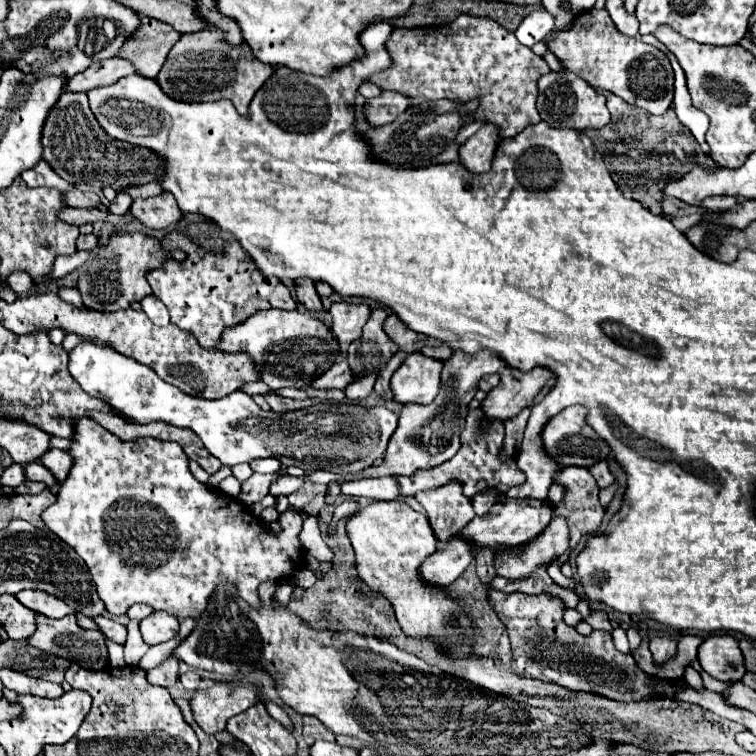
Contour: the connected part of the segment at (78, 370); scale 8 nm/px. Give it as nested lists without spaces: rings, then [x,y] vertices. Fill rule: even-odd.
[[[81,343],[69,353],[68,370],[81,389],[91,397],[109,403],[117,415],[133,423],[165,421],[177,427],[193,429],[207,451],[225,465],[237,465],[257,457],[277,457],[283,467],[297,465],[301,469],[323,469],[339,475],[357,475],[383,457],[387,441],[397,427],[397,413],[387,407],[361,405],[313,405],[299,411],[263,411],[243,393],[233,391],[223,399],[199,399],[185,395],[179,387],[165,383],[147,365],[93,343]]]

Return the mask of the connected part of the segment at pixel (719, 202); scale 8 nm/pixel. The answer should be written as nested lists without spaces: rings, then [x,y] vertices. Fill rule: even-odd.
[[[719,195],[719,197],[707,197],[703,201],[703,207],[705,209],[723,209],[723,211],[727,211],[727,209],[737,207],[737,199],[735,197],[723,197],[723,195]]]

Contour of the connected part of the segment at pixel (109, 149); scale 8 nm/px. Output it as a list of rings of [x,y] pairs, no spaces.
[[[67,91],[61,95],[59,103],[51,109],[43,127],[43,159],[53,167],[53,171],[73,185],[93,181],[99,183],[103,161],[161,161],[155,153],[143,147],[133,147],[125,141],[107,137],[97,119],[87,105],[87,93]]]

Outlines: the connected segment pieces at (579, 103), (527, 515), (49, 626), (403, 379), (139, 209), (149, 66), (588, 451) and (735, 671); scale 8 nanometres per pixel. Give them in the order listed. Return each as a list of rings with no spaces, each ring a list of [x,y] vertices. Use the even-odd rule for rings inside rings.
[[[549,73],[539,79],[539,99],[537,109],[541,119],[551,127],[569,129],[601,129],[611,121],[609,109],[605,105],[605,95],[597,93],[589,83],[585,83],[575,73]]]
[[[503,499],[495,503],[487,515],[475,517],[463,531],[459,531],[459,535],[473,541],[477,547],[489,547],[489,549],[499,549],[501,545],[513,547],[539,535],[547,527],[551,517],[553,507],[549,503],[529,503],[527,499]]]
[[[73,613],[65,615],[61,619],[51,619],[51,617],[43,617],[43,615],[37,615],[35,619],[37,619],[35,635],[31,635],[31,639],[27,639],[27,643],[31,647],[35,647],[43,653],[49,653],[49,655],[57,655],[57,657],[65,657],[69,661],[75,661],[85,669],[103,669],[103,667],[107,667],[107,647],[103,643],[101,633],[79,627]]]
[[[409,353],[391,377],[393,397],[399,403],[431,403],[441,387],[443,361],[423,353]]]
[[[161,193],[149,199],[135,199],[129,211],[135,219],[139,219],[149,229],[171,227],[183,217],[171,193]]]
[[[143,17],[141,29],[119,49],[117,55],[129,59],[137,73],[155,79],[165,63],[169,49],[179,37],[181,33],[177,33],[171,25]]]
[[[573,405],[563,409],[559,415],[551,417],[549,423],[543,427],[541,431],[541,441],[543,441],[543,451],[555,459],[555,463],[559,463],[561,467],[569,467],[569,465],[577,465],[577,467],[591,467],[593,463],[607,459],[611,455],[607,443],[597,437],[597,433],[585,423],[585,415],[587,409],[581,405]],[[581,415],[583,415],[583,423],[581,423]]]
[[[713,635],[705,639],[699,647],[697,659],[711,677],[721,681],[741,681],[747,671],[739,641],[733,635]]]

